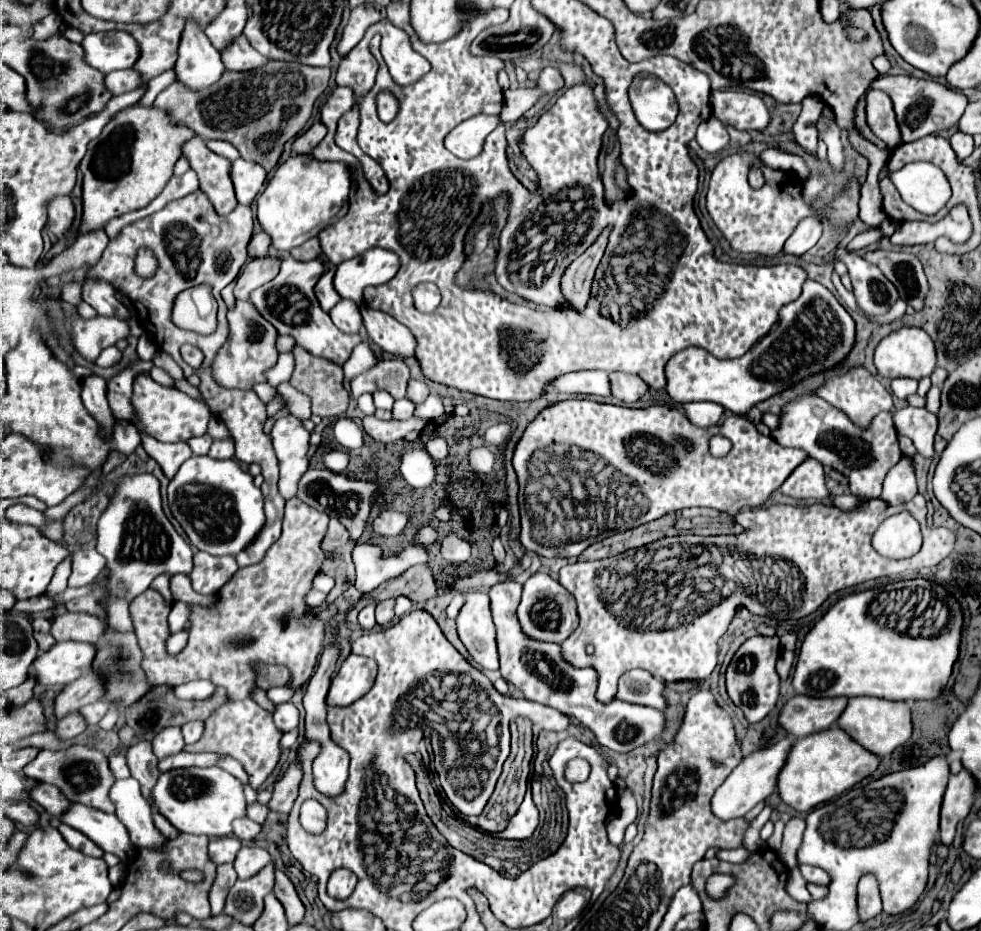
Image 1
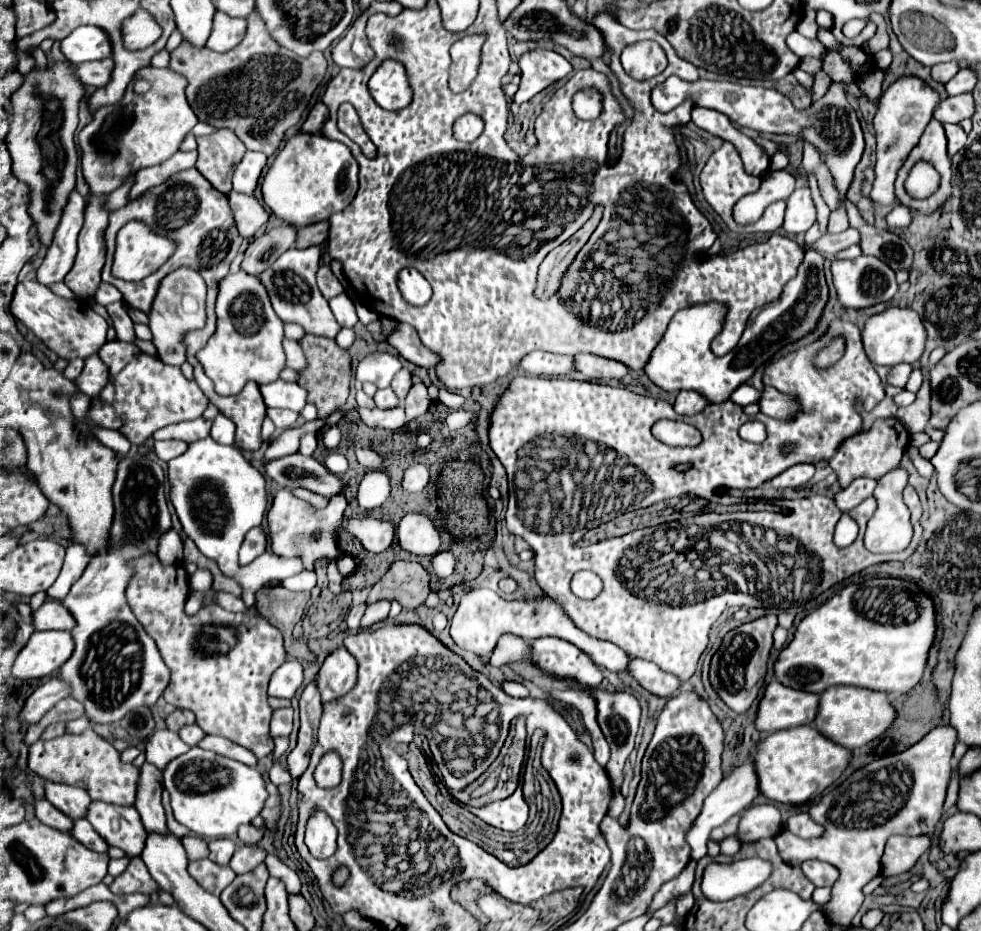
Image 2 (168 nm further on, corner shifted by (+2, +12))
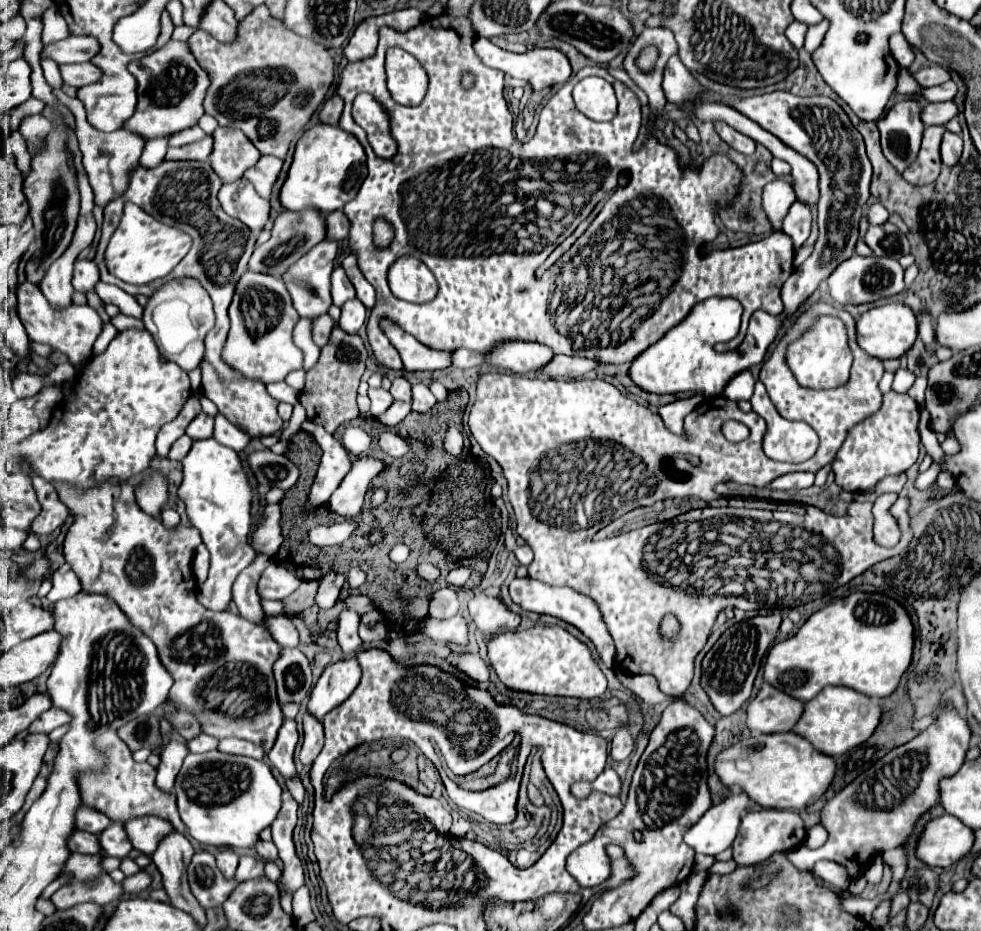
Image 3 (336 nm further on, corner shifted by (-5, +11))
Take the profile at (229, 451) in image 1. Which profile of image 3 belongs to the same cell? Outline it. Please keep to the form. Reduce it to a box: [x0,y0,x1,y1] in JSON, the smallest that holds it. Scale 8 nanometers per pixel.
[213,412,251,452]

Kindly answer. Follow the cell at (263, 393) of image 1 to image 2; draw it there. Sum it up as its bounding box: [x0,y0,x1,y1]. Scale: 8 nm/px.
[260,379,308,413]

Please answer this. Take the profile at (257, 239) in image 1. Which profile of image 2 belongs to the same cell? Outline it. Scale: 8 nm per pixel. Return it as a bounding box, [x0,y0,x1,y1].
[228,191,268,239]

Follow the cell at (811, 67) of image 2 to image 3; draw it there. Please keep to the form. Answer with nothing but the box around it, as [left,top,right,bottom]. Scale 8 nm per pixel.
[803,19,829,56]

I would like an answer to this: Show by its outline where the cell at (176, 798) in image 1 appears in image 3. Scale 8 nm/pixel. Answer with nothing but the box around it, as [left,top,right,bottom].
[175,754,281,848]

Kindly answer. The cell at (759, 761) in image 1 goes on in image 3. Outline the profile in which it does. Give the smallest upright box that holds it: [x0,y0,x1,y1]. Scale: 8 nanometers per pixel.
[685,792,747,856]

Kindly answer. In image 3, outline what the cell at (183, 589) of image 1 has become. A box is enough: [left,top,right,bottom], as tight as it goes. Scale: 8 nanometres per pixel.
[267,616,299,648]

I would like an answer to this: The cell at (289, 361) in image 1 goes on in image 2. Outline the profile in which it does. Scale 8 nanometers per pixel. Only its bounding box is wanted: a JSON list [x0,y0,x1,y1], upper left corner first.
[284,339,306,369]

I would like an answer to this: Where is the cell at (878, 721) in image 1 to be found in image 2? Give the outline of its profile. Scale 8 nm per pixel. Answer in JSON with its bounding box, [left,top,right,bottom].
[814,685,896,749]

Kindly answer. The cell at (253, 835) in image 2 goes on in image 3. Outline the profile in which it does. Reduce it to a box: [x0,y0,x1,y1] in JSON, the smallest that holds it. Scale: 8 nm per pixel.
[255,840,279,860]

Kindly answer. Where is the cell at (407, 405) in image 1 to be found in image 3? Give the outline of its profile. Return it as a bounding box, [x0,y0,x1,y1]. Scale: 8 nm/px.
[369,388,393,416]

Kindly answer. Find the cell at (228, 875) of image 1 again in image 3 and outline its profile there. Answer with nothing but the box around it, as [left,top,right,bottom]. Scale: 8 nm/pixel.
[187,852,237,910]

